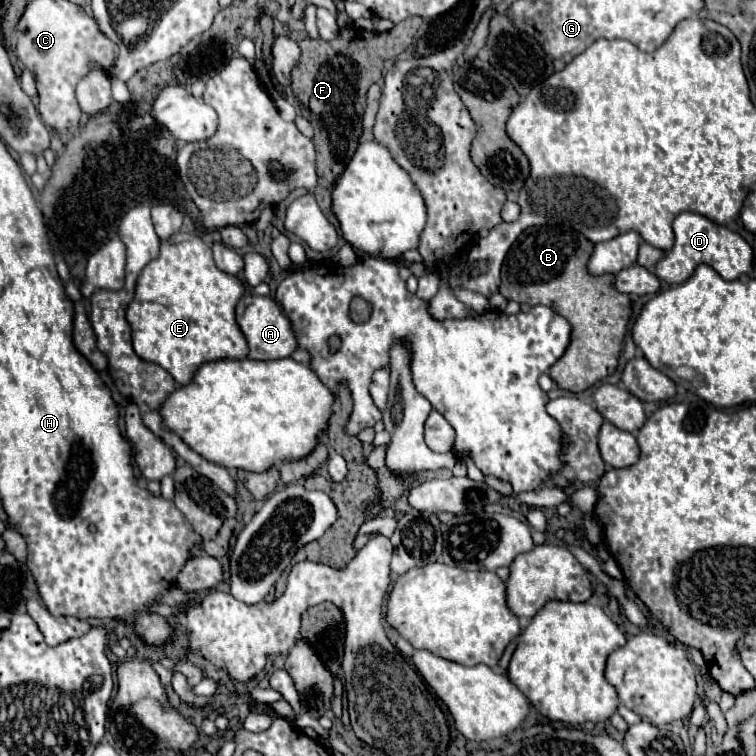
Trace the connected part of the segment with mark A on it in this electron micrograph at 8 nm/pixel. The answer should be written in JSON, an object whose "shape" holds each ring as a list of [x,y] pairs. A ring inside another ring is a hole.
{"shape":[[[245,295],[237,305],[237,323],[249,343],[249,359],[283,359],[297,349],[297,337],[293,333],[291,321],[271,297]]]}

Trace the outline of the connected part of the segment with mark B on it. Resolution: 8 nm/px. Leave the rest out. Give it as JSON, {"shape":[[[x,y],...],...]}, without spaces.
{"shape":[[[529,227],[525,229],[507,253],[501,269],[499,293],[505,299],[529,305],[551,305],[563,315],[571,327],[571,343],[565,355],[549,369],[551,379],[567,391],[581,393],[597,381],[609,377],[617,369],[623,337],[631,319],[631,299],[615,289],[615,277],[593,277],[587,271],[587,261],[593,253],[593,243],[567,227]]]}

